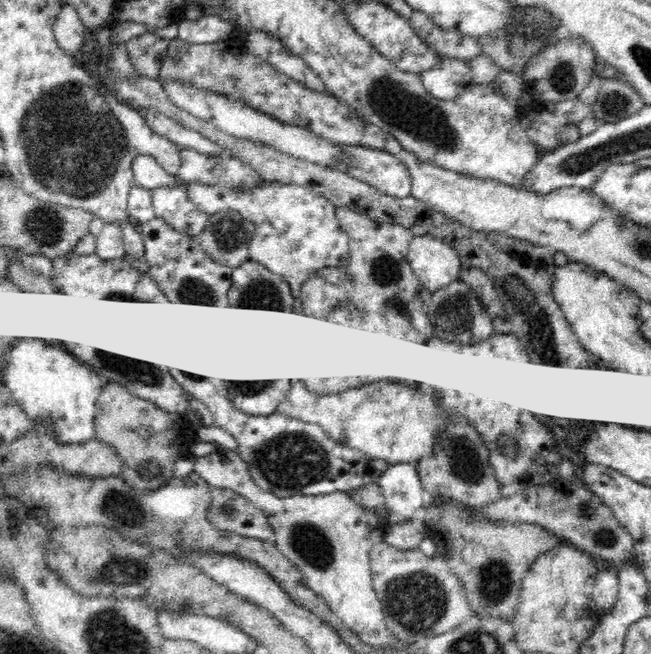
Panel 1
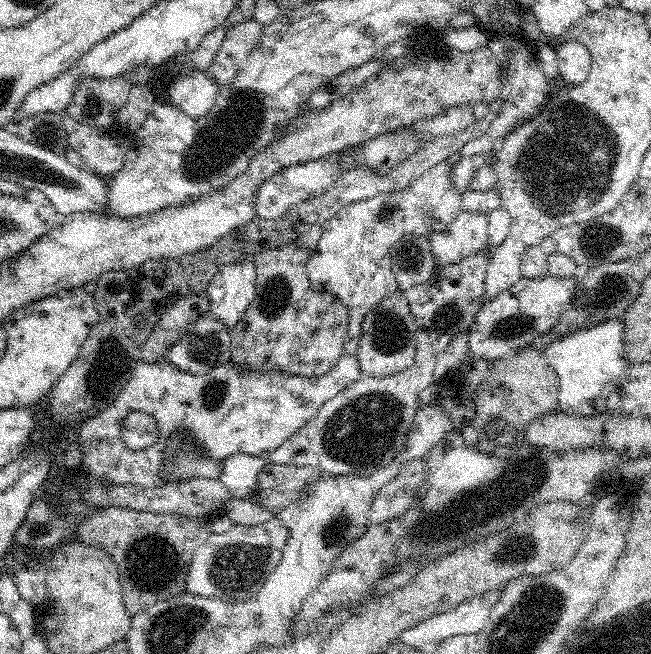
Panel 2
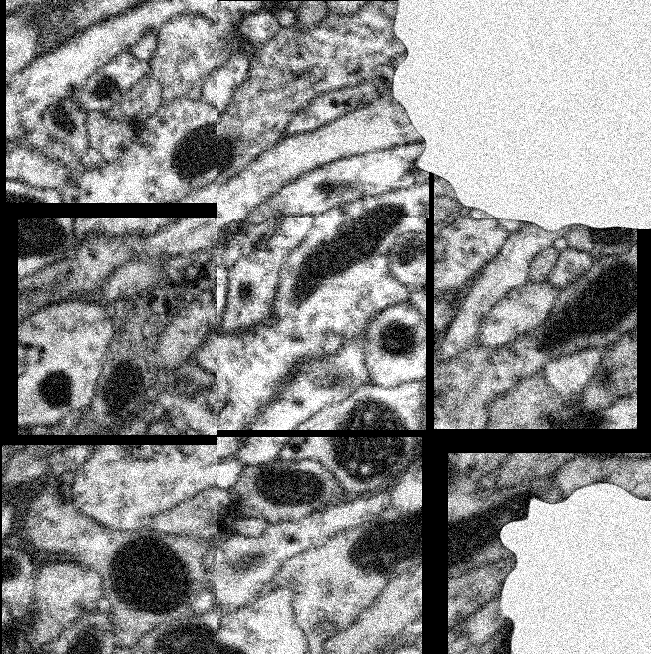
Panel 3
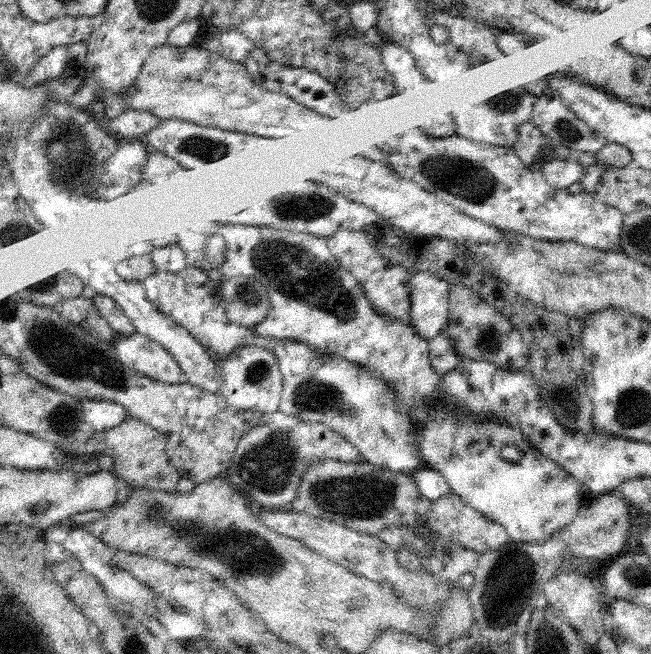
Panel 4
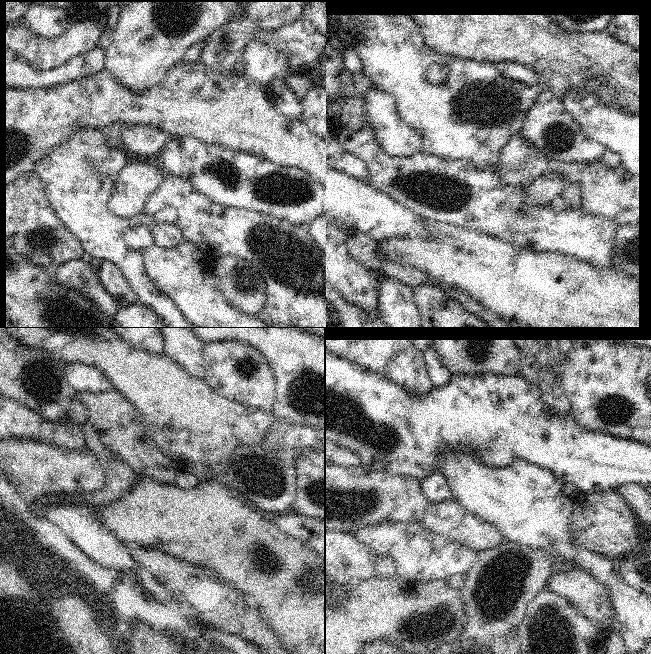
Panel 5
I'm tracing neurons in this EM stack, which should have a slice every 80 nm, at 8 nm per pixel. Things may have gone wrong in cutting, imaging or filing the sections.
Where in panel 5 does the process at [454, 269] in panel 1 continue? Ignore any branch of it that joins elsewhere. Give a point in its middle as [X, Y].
[397, 304]

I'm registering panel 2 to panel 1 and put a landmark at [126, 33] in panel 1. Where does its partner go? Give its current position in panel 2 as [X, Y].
[525, 51]

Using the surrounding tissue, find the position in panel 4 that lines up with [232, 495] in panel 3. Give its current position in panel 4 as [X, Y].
[423, 510]

